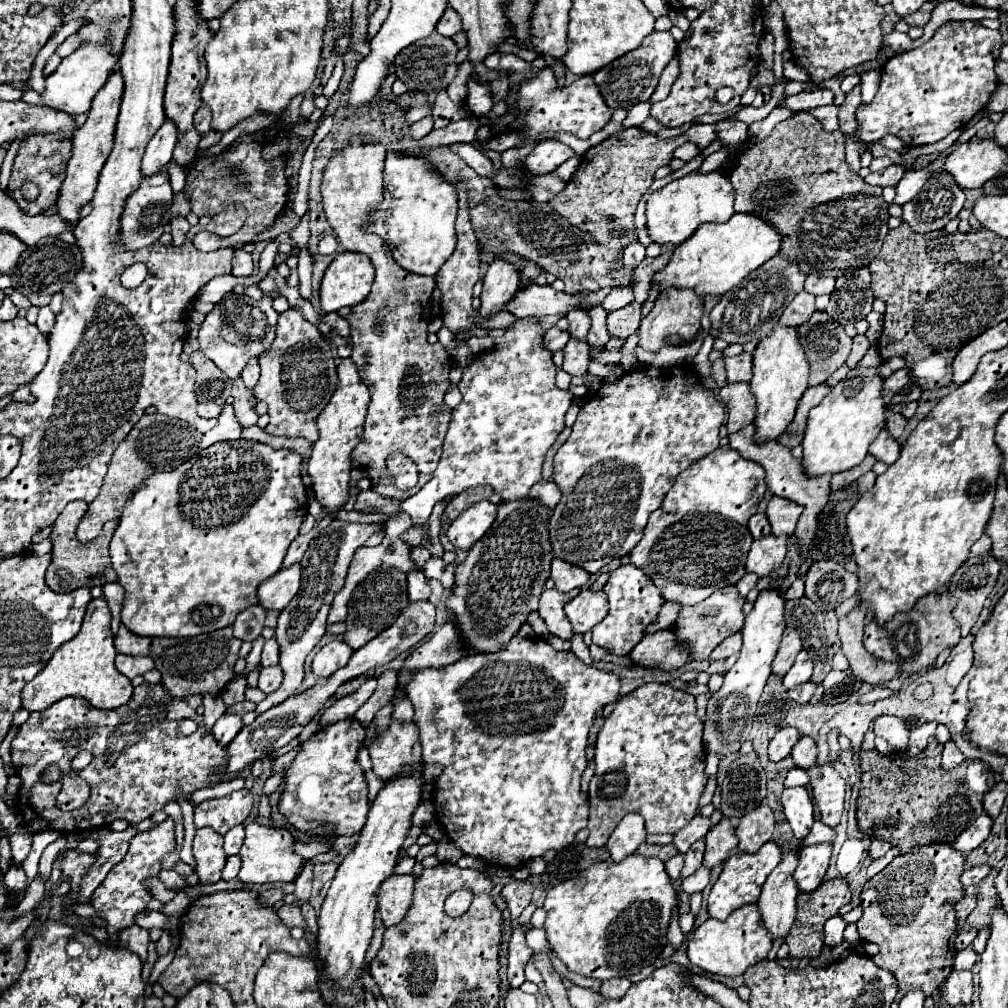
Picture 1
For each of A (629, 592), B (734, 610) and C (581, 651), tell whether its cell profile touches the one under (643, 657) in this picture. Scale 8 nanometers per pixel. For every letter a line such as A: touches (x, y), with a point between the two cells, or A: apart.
A: touches (636, 644)
B: touches (683, 643)
C: apart

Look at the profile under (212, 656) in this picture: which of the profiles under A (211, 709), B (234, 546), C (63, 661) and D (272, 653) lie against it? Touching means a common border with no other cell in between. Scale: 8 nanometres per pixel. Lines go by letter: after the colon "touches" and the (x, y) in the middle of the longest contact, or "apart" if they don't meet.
A: touches (212, 692)
B: touches (172, 637)
C: touches (114, 644)
D: apart

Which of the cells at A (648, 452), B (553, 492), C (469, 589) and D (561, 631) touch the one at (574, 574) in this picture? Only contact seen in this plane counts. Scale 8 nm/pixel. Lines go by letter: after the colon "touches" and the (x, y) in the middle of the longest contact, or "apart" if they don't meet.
A: touches (573, 564)
B: apart
C: touches (550, 567)
D: touches (566, 591)

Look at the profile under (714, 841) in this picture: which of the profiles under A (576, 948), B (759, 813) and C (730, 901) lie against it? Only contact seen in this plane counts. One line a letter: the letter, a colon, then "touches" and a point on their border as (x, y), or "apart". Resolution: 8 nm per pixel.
A: apart
B: touches (736, 835)
C: touches (729, 856)

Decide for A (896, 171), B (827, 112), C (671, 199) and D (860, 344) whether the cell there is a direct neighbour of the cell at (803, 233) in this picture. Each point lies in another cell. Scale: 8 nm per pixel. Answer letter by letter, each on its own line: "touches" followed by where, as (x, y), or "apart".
A: touches (871, 184)
B: touches (822, 123)
C: touches (734, 190)
D: apart

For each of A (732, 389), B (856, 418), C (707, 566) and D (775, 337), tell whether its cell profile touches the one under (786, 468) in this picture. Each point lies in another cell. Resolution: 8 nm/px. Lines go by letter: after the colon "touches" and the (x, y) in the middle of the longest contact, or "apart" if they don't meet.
A: touches (741, 428)
B: touches (809, 474)
C: touches (753, 461)
D: touches (757, 440)

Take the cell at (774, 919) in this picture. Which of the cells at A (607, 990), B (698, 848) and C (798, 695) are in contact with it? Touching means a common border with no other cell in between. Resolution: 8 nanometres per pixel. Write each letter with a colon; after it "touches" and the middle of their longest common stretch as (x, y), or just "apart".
A: apart
B: apart
C: apart

